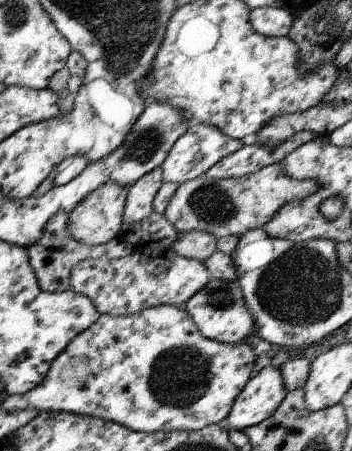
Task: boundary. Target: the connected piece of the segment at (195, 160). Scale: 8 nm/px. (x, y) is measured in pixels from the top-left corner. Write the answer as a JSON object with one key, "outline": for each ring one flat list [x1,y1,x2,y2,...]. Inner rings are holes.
{"outline":[[205,123,194,124,189,128,186,135,171,148,170,155,167,156,165,163,161,165,163,179,165,182,183,185,187,181,202,176,215,164,218,164,223,157,239,151,243,146,243,139,227,137,227,133,221,133,217,127,211,127,211,125,205,125]]}

